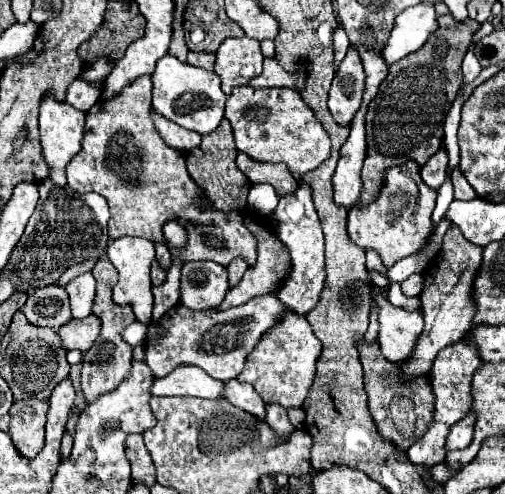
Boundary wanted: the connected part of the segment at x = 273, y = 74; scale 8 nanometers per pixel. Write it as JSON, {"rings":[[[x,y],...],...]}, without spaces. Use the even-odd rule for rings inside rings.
{"rings":[[[265,58],[263,62],[263,72],[255,78],[249,80],[249,86],[251,88],[273,88],[273,86],[279,86],[279,88],[303,88],[303,80],[305,80],[305,72],[303,68],[299,68],[297,76],[291,76],[289,72],[285,72],[279,62],[275,58]]]}

